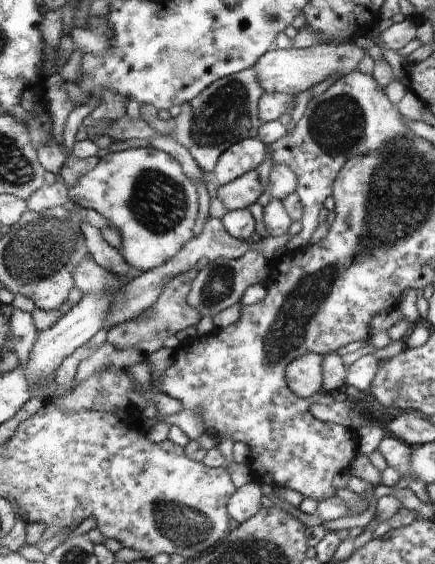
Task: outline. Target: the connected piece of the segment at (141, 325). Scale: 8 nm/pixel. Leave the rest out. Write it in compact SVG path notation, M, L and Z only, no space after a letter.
M194 267L184 274L173 277L165 286L163 293L157 298L152 305L153 313L151 315L140 315L139 317L123 322L118 327L111 329L107 335L107 343L111 344L115 349L128 350L135 348L139 350L145 357L155 351L161 349L165 339L169 339L171 335L175 335L177 331L189 327L189 325L197 325L201 319L200 311L195 309L186 300L187 294L192 286L192 281L199 273Z

